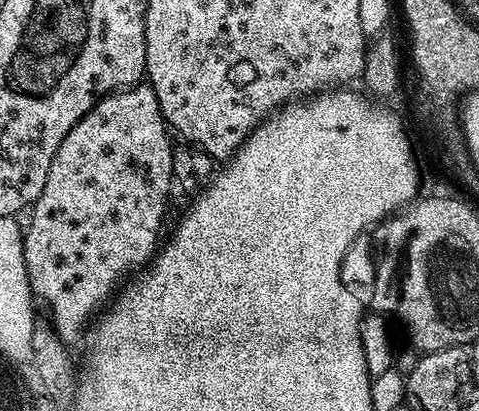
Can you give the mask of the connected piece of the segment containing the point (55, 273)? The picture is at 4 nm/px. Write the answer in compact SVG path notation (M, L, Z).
M148 84L128 86L124 90L116 90L114 93L106 95L79 120L76 128L72 128L72 132L68 132L68 136L64 136L64 144L60 144L60 148L52 160L52 168L48 168L48 180L44 183L44 192L40 192L40 196L34 201L32 209L29 211L29 214L31 213L30 223L25 223L23 240L24 260L31 292L39 303L42 301L46 305L46 310L50 313L49 325L63 342L73 344L81 336L82 329L84 329L84 334L95 315L113 299L119 287L127 281L128 275L131 272L141 271L159 249L158 233L162 230L162 217L165 216L166 205L170 202L170 186L172 188L175 185L173 176L175 147L172 143L170 144L170 138L172 139L172 134L165 120L162 119L156 92Z

